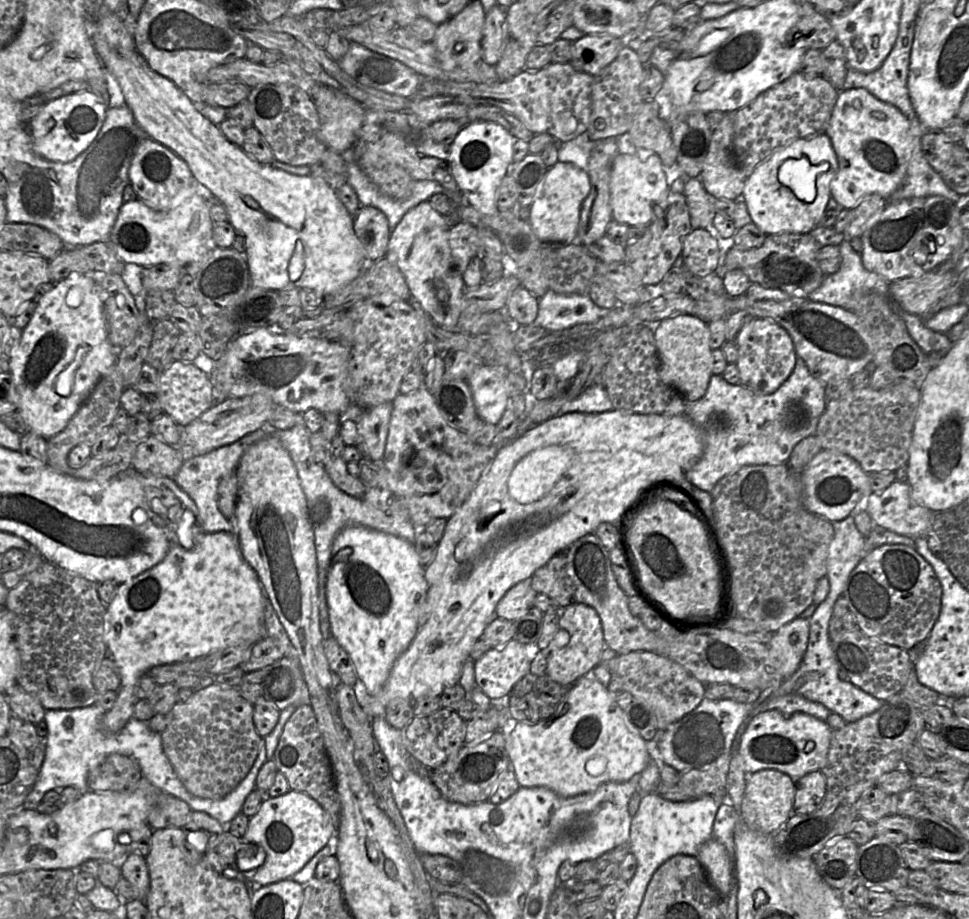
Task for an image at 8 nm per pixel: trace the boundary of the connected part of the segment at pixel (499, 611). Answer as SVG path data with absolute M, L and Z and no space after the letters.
M531 579L517 583L498 602L495 616L511 622L517 621L533 607L536 594L531 587Z

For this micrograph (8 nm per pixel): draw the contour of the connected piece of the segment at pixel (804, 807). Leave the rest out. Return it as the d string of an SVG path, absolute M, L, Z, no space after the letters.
M820 770L807 773L795 786L793 813L810 814L821 806L826 795L826 777Z

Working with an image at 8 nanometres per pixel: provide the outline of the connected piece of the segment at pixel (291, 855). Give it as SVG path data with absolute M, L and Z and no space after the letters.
M291 789L282 796L265 799L258 812L250 818L247 831L243 837L245 841L260 847L254 855L253 868L256 873L252 880L264 887L281 880L291 879L328 843L330 838L336 834L336 831L337 828L333 825L327 811L304 792Z

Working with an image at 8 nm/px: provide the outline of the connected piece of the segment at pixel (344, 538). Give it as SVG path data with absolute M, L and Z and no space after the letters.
M349 525L337 534L326 581L331 633L351 657L358 678L365 684L370 695L381 691L396 660L415 638L424 620L426 596L425 567L421 564L414 543L358 525Z

